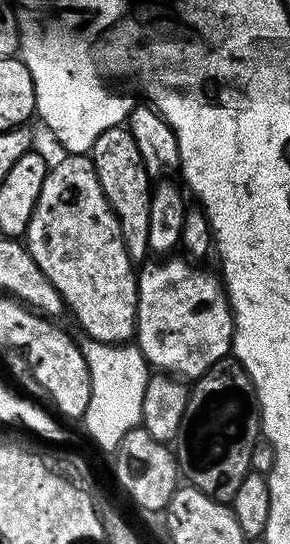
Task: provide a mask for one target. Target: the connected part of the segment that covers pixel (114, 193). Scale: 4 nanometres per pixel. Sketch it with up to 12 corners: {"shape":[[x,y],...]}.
{"shape":[[126,127],[97,135],[89,156],[127,254],[149,253],[153,178]]}

